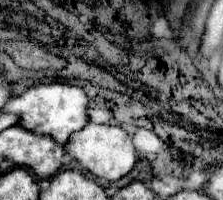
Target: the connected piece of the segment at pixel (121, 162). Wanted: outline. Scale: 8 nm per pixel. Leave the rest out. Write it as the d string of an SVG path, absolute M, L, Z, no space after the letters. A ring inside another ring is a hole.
M87 123L81 131L75 131L71 139L63 145L65 153L69 153L73 159L77 159L87 171L91 171L99 179L117 181L123 175L127 175L135 163L137 163L137 151L133 147L133 137L115 125L97 125Z

